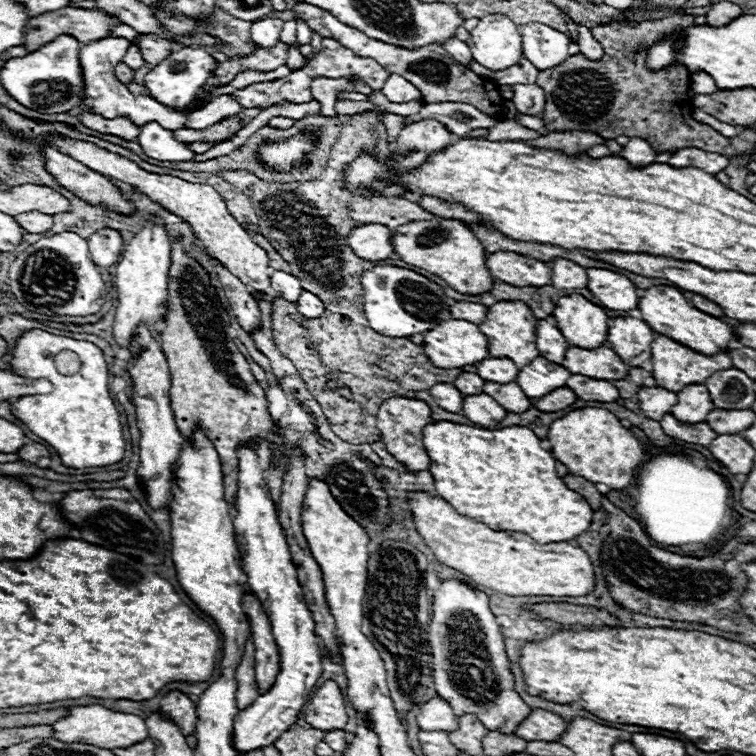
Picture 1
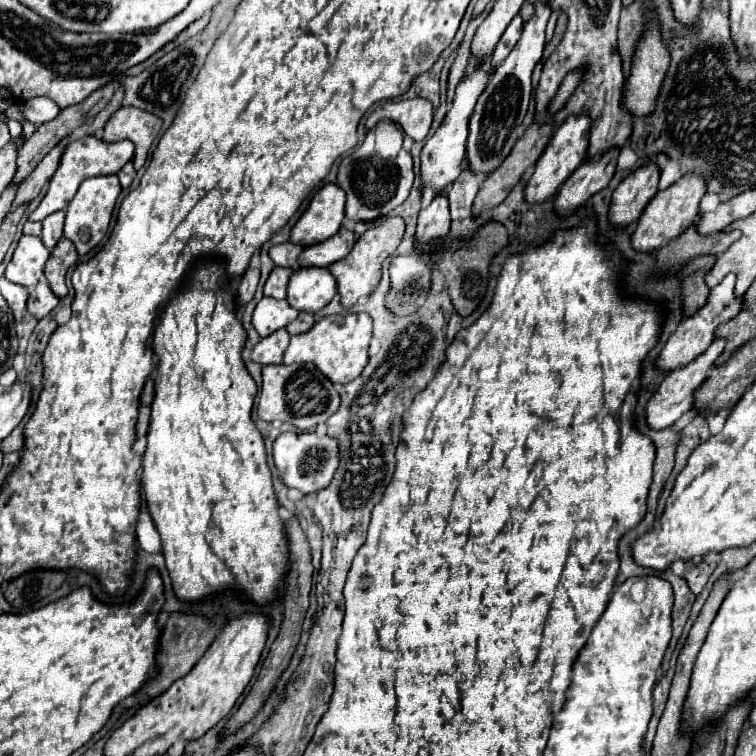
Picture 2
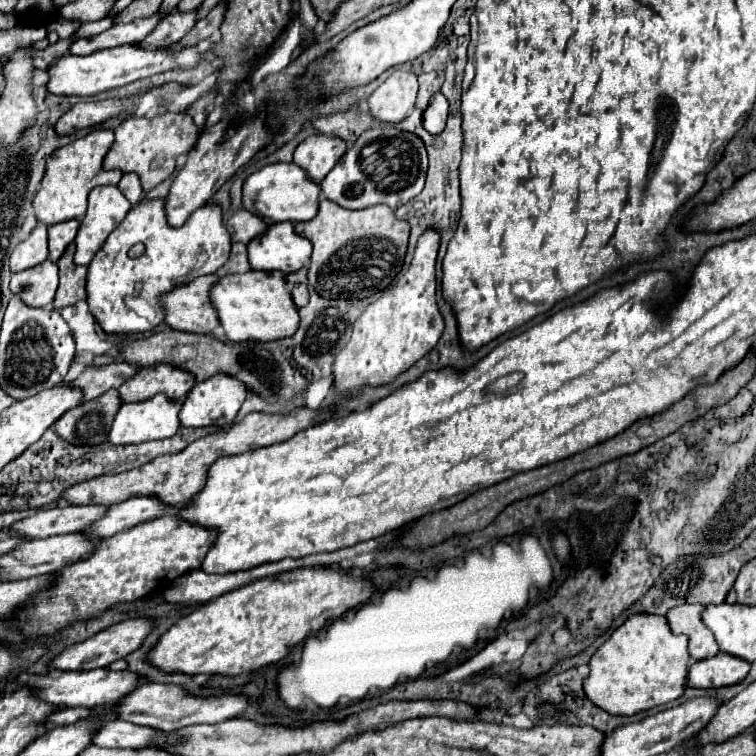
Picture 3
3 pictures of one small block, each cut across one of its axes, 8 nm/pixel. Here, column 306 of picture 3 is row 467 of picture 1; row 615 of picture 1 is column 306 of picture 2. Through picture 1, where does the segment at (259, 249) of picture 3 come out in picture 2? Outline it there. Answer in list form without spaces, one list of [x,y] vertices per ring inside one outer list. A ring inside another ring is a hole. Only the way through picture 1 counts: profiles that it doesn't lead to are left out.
[[[298,268],[288,280],[286,300],[300,312],[322,310],[336,294],[336,280],[328,268]]]

